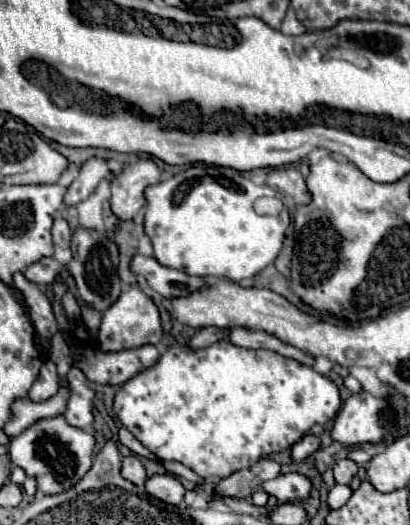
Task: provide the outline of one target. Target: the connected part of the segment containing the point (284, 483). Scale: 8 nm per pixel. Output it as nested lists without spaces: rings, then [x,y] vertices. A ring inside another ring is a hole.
[[[289,472],[289,474],[279,474],[273,480],[263,482],[263,488],[275,496],[279,502],[303,502],[311,496],[313,484],[307,476],[299,472]]]

